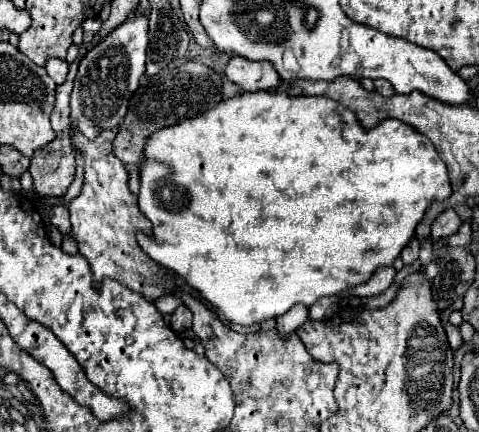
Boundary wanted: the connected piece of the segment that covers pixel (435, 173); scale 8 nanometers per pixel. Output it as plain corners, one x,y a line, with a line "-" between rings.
255,91
243,93
233,99
225,99
215,109
195,119
181,121
179,125
165,127
149,137
145,145
145,161
141,163
139,209
153,223
153,237
145,237
139,233
137,241
155,263
185,279
185,283
197,289
213,307
217,307
227,321
239,325
253,325
281,317
297,303
311,307
321,297
341,295
343,291
349,291
369,281
373,271
377,271
379,267
393,265
393,261
409,245
417,225
425,217
427,207
433,203
447,203
449,197
451,185
447,179
447,167
443,159
437,155
433,143
429,143
429,139
425,139
425,135
421,135
419,131
413,131
413,127
409,127
407,123
401,123
399,119
383,119
375,127
365,129
357,123
355,115
343,113
343,105
333,99
289,97
285,93

